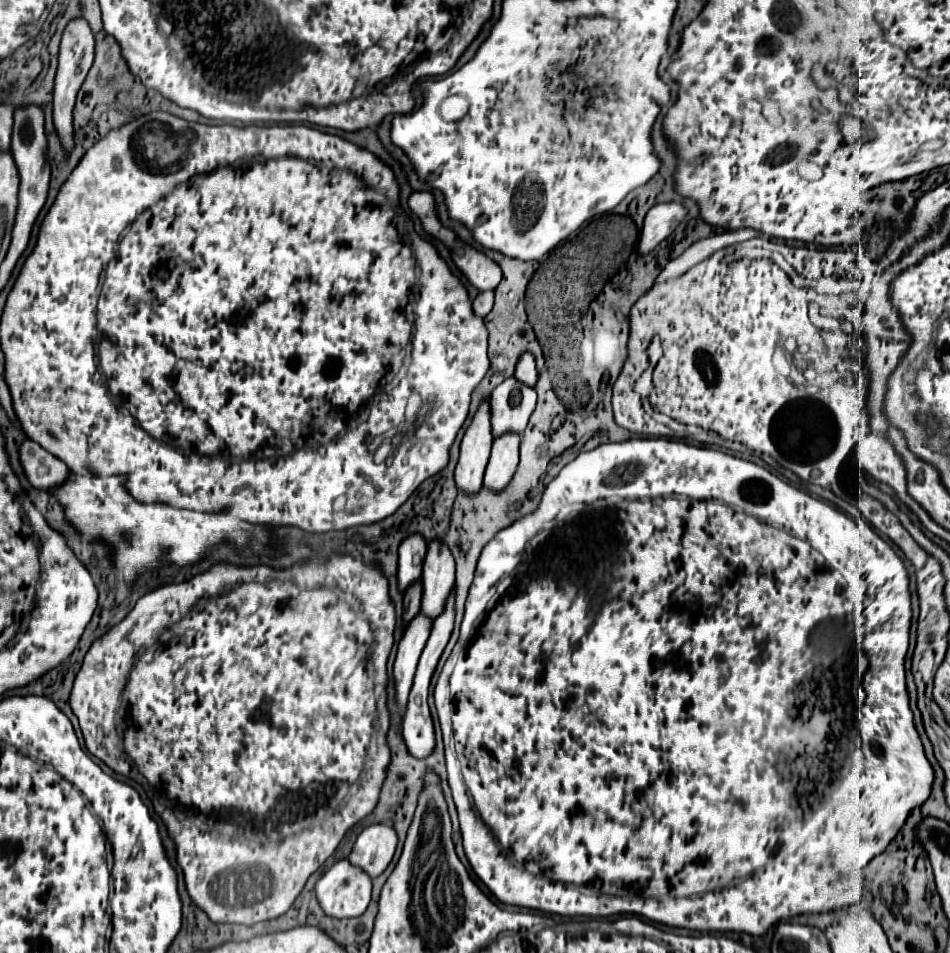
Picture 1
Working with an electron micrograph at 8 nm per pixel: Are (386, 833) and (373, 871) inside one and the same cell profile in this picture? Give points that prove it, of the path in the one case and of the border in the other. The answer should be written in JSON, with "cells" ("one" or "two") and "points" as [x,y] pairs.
{"cells":"one","points":[[383,852]]}

